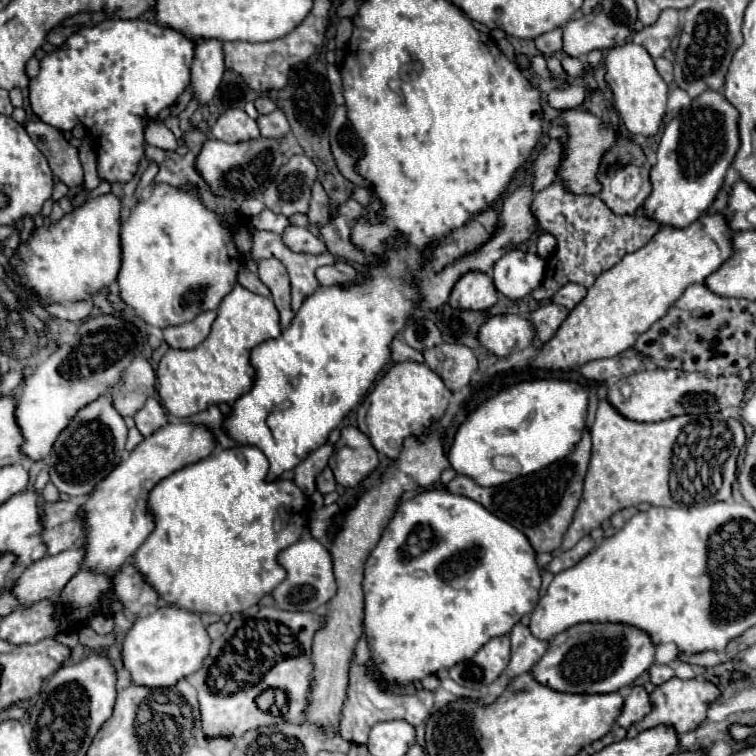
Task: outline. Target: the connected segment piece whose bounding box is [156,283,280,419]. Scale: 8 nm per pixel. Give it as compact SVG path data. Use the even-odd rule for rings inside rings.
M236 283L232 293L228 293L220 303L210 335L196 349L168 349L160 359L156 371L158 393L168 413L176 419L186 419L210 405L234 403L240 399L254 385L256 371L250 363L250 351L262 341L276 339L278 335L280 321L272 299L256 295Z

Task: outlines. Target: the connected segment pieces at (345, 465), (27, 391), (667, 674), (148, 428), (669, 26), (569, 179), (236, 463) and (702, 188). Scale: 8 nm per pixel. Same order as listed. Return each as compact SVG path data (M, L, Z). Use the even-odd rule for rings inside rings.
M344 427L330 463L336 481L344 487L356 487L378 465L378 453L368 437L356 427Z
M122 315L92 317L78 327L78 333L72 343L62 343L62 347L58 347L34 371L34 375L24 381L24 391L16 407L16 419L26 439L22 451L34 461L44 459L50 453L56 437L68 427L72 417L76 417L84 405L96 401L96 397L104 395L112 385L116 385L116 381L120 381L122 371L136 355L142 353L146 343L146 333Z
M654 663L650 667L650 679L652 679L654 685L662 685L662 683L666 683L672 677L674 677L674 669L668 667L668 665L656 665Z
M148 399L146 405L134 415L134 421L136 421L136 427L138 431L144 435L144 437L150 437L156 429L164 427L168 423L168 417L166 417L166 411L164 407L160 405L158 399Z
M664 9L658 21L650 27L644 27L634 35L634 43L642 45L654 59L662 57L662 53L670 47L672 39L680 31L680 17L676 9Z
M584 109L564 111L558 121L568 125L568 133L566 133L568 141L566 141L566 147L564 147L564 159L562 159L562 165L558 169L560 179L568 183L568 189L572 193L598 195L600 193L600 183L596 181L596 173L598 173L598 167L600 167L600 161L602 161L604 153L618 139L616 131L608 123L604 123L598 115L594 115L590 111L584 111Z
M254 445L222 449L218 455L174 471L154 485L146 505L156 527L134 553L132 567L166 603L198 615L240 613L272 593L286 577L276 557L302 537L312 511L310 499L294 481L268 481L268 459Z
M708 89L692 99L690 105L694 107L684 109L664 127L658 145L658 163L650 171L652 193L644 203L644 213L648 217L670 227L688 227L708 211L740 147L740 113L726 101L722 91Z

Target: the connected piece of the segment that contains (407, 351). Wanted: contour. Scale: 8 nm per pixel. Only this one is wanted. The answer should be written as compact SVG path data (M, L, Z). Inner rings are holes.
M394 341L392 343L392 361L400 363L400 361L416 361L416 363L424 363L424 355L420 351L414 351L412 347L408 347L402 341Z

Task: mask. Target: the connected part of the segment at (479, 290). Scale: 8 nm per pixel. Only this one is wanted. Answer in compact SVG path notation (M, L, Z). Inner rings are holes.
M470 271L452 289L450 305L460 311L486 311L498 301L492 279L486 273Z

